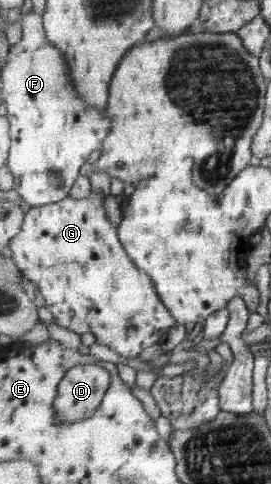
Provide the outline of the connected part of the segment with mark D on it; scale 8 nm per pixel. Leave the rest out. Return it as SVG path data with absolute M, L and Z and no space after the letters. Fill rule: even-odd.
M86 364L70 368L60 382L59 396L56 397L56 413L60 413L60 421L74 423L92 417L100 408L110 387L111 372L104 366Z

